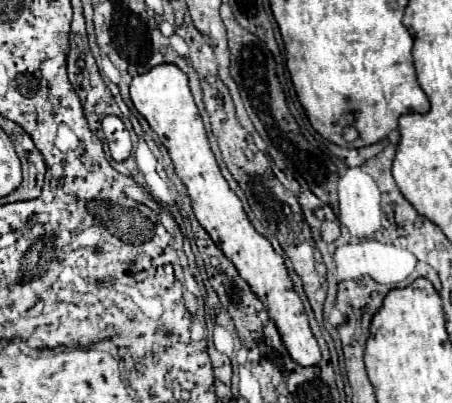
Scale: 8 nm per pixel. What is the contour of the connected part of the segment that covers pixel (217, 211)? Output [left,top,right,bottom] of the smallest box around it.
[131,64,321,366]

